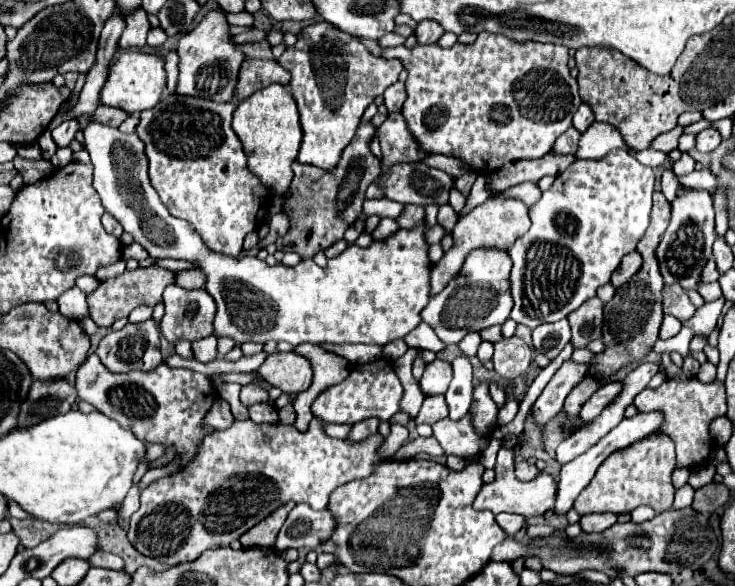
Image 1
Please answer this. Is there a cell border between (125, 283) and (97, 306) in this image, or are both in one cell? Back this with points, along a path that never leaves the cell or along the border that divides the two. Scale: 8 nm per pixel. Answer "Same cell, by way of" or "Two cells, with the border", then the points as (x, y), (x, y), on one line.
Same cell, by way of (101, 291)

